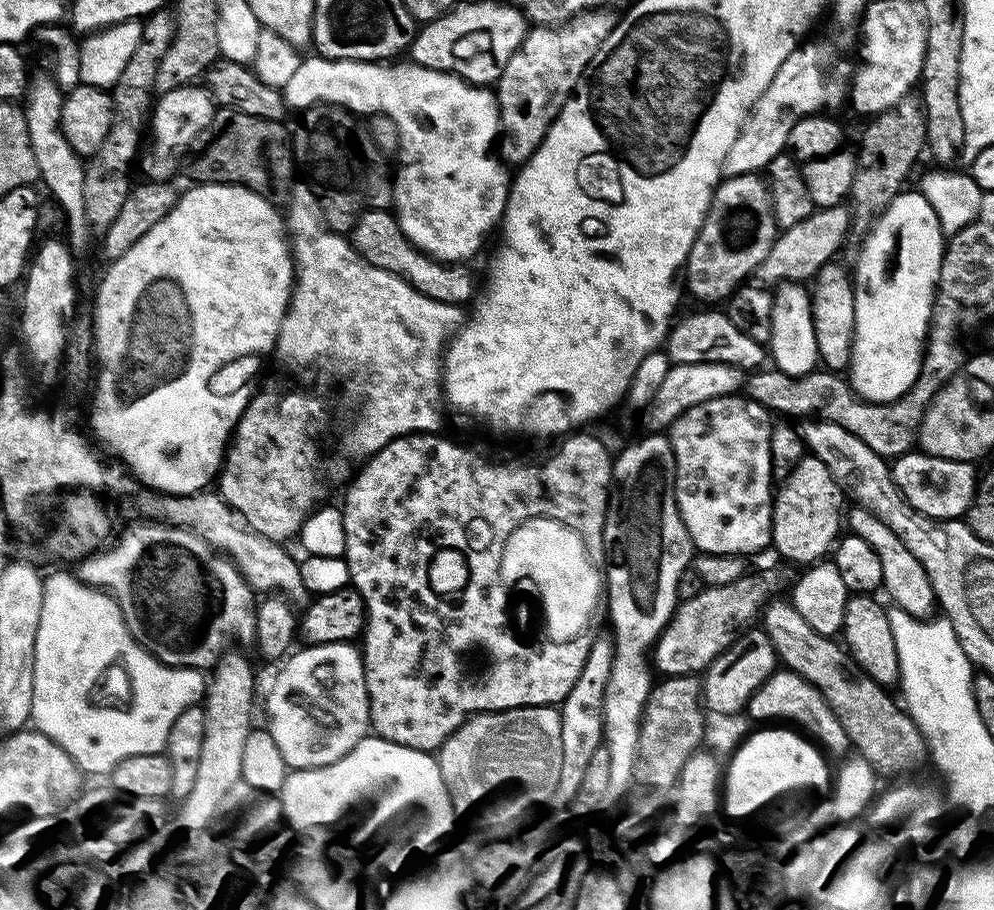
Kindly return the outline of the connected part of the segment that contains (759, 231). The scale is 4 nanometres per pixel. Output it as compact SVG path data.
M748 172L721 179L682 272L683 279L688 279L687 295L689 292L696 300L727 301L770 254L777 235L765 177Z

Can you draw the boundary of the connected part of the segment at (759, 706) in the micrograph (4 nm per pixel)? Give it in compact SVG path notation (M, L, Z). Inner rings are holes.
M777 670L777 672L748 699L746 716L749 716L752 720L764 720L760 722L792 722L788 720L797 720L797 722L801 724L799 727L803 729L829 757L840 755L840 757L843 757L845 755L843 752L846 750L849 751L850 748L847 734L843 730L841 723L838 722L838 718L835 717L834 710L827 704L826 698L810 681L794 671Z

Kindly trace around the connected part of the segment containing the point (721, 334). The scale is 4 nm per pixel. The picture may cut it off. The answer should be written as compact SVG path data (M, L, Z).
M727 311L698 312L680 321L669 329L666 351L674 364L714 362L729 364L743 370L756 370L766 360L766 348L763 343L743 333L728 317Z

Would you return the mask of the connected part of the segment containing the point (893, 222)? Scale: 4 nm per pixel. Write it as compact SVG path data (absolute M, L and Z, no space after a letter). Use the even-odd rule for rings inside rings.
M901 191L890 202L880 219L872 225L872 231L863 237L860 257L854 268L856 290L856 333L852 343L850 383L852 391L871 404L889 404L905 396L920 374L920 357L928 334L928 319L932 317L933 292L940 282L940 263L944 257L946 236L940 231L939 218L930 202L919 191ZM908 280L920 287L920 292L908 292Z

